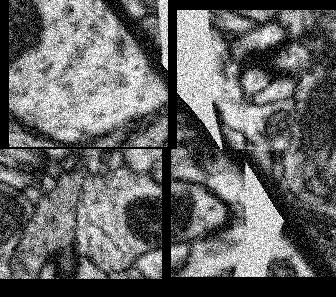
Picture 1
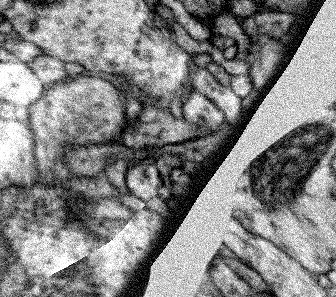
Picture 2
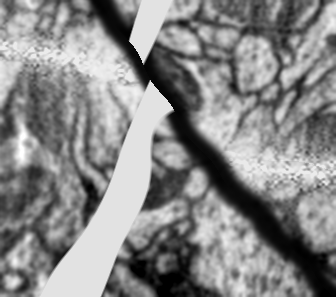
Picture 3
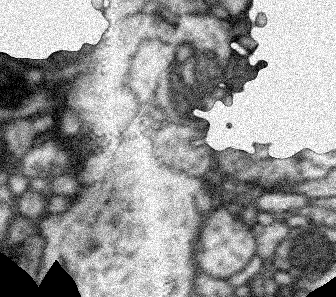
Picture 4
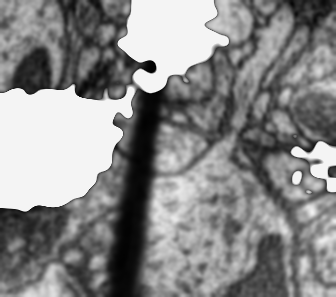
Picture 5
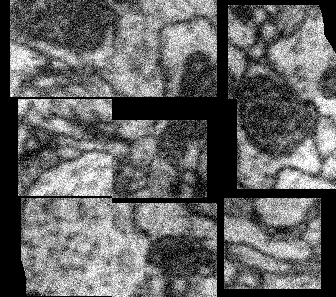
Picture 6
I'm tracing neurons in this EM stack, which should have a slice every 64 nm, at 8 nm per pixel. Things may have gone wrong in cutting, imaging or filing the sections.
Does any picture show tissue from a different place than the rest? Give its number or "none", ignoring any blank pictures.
2

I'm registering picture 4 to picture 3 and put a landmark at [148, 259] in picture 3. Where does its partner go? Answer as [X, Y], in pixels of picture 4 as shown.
[26, 189]

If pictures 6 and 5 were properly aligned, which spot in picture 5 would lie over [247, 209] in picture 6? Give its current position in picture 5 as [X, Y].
[226, 63]

